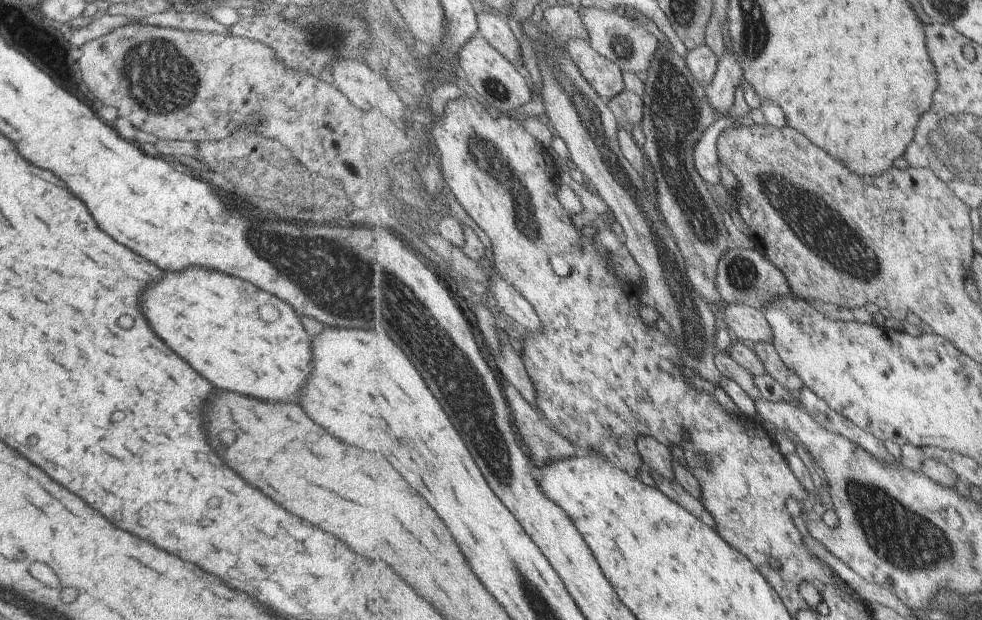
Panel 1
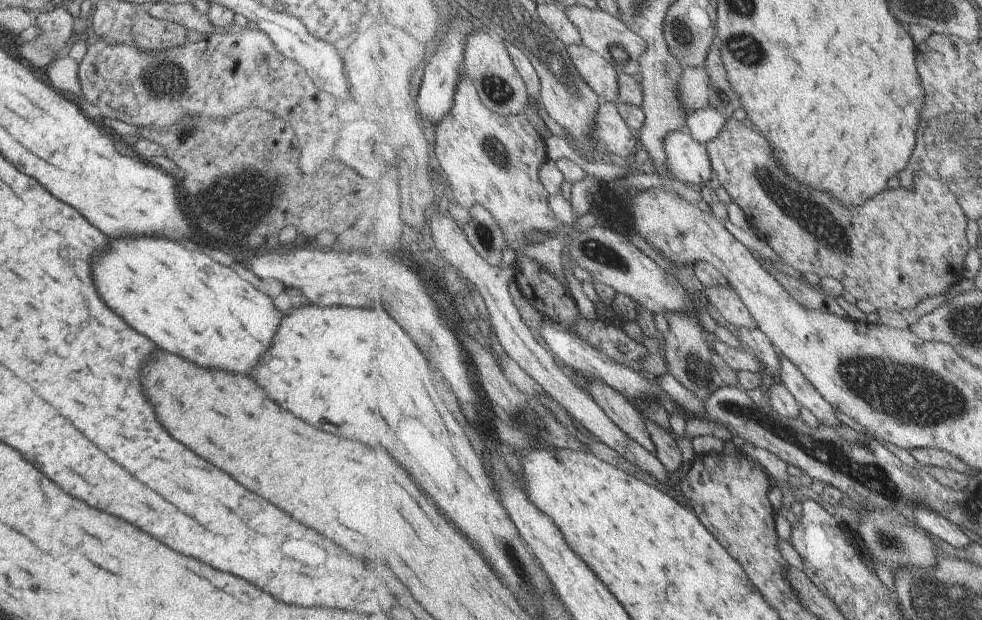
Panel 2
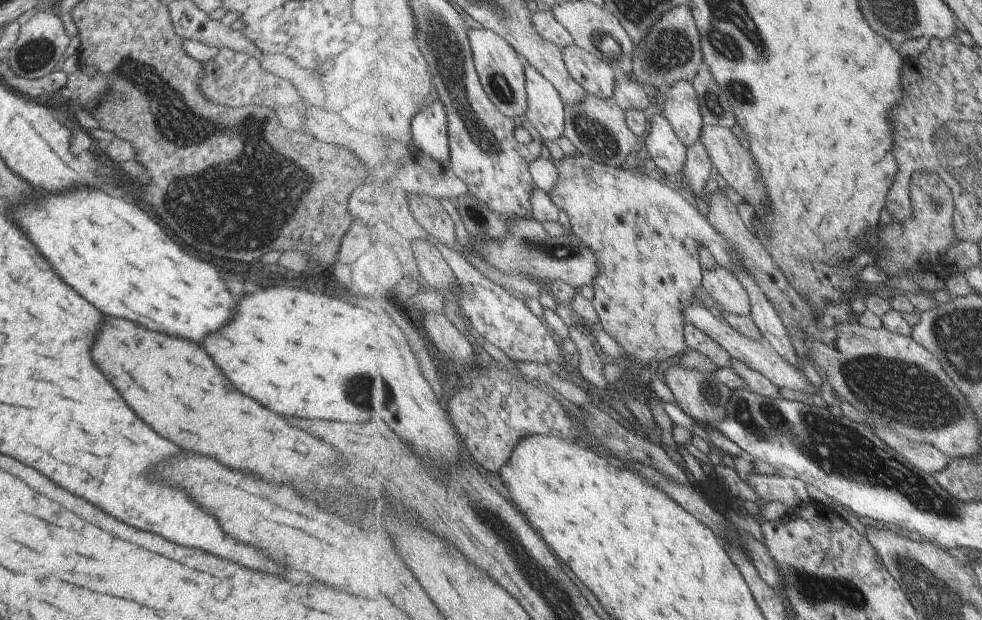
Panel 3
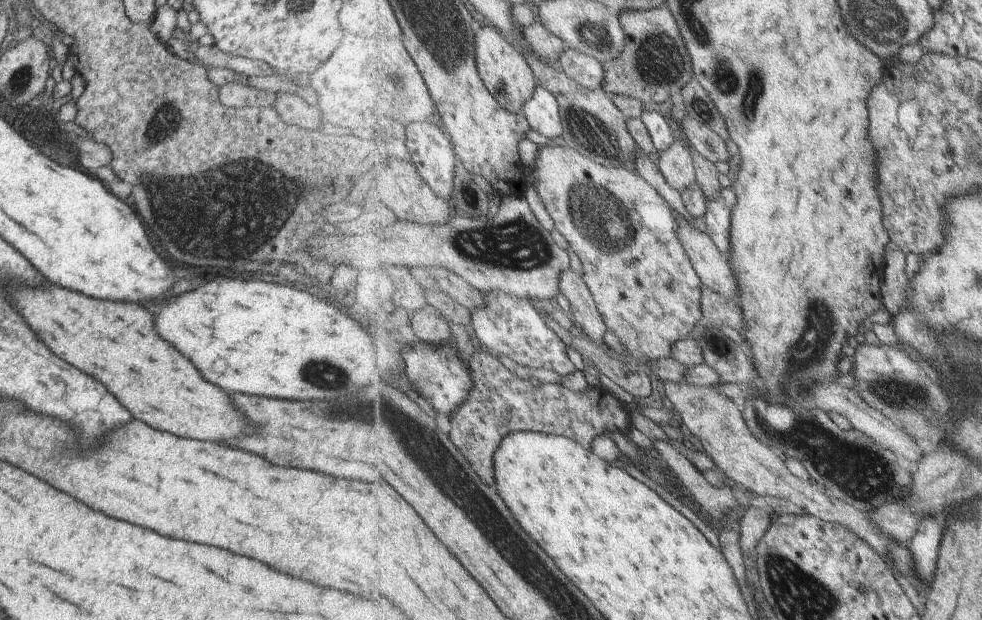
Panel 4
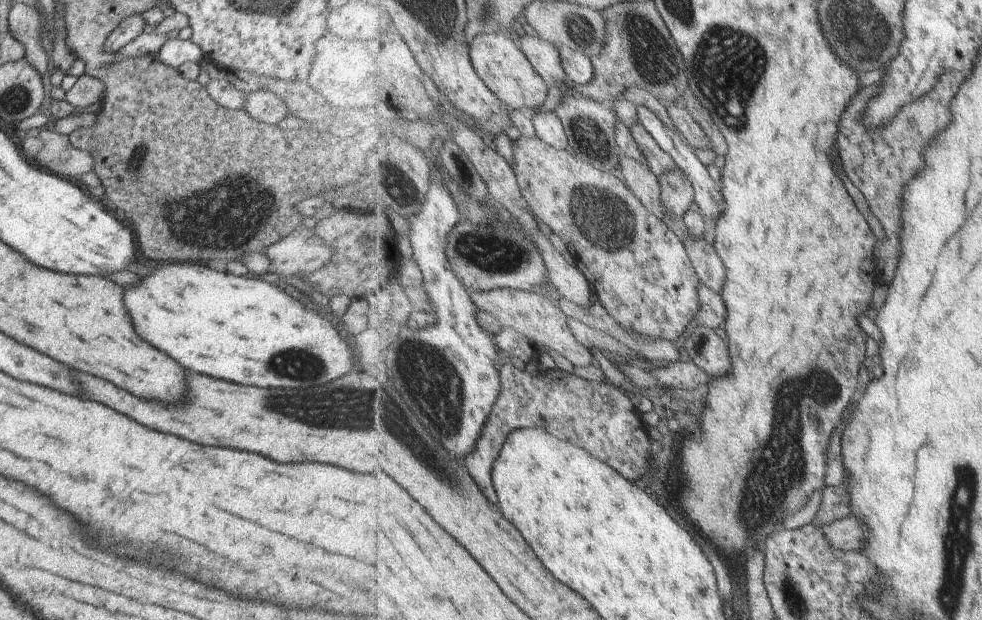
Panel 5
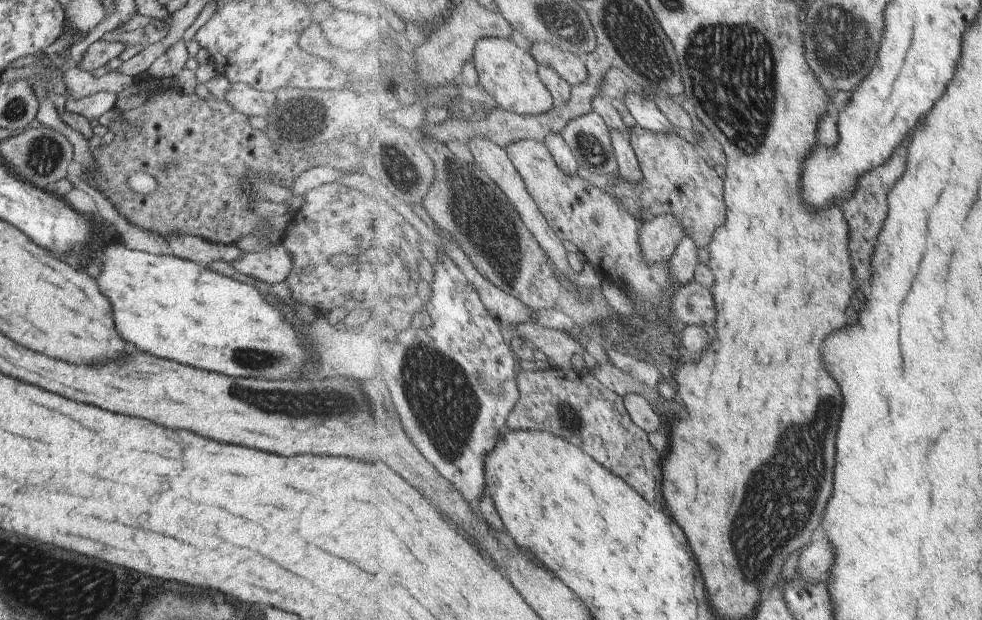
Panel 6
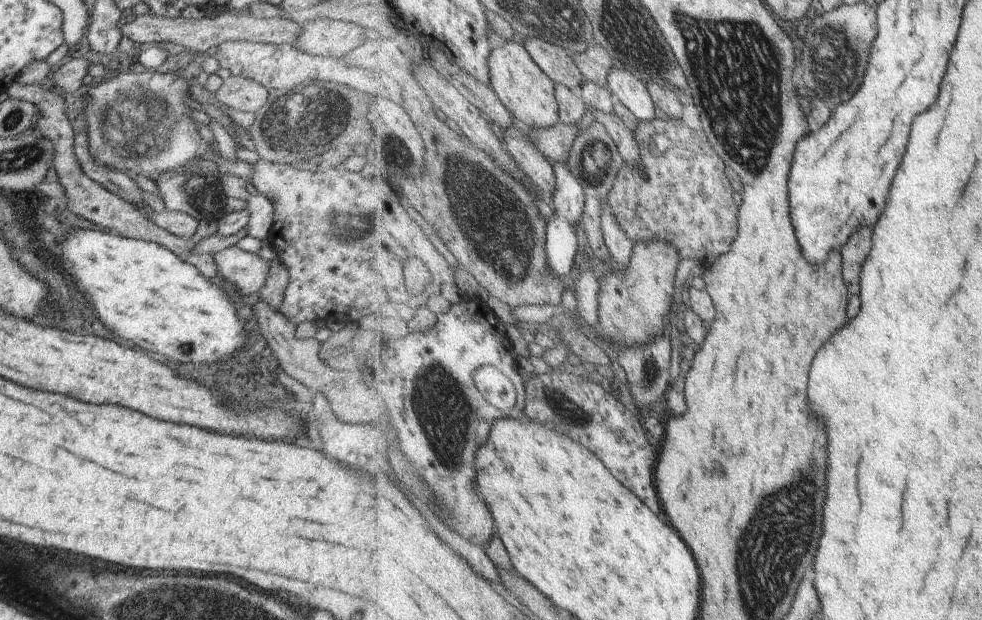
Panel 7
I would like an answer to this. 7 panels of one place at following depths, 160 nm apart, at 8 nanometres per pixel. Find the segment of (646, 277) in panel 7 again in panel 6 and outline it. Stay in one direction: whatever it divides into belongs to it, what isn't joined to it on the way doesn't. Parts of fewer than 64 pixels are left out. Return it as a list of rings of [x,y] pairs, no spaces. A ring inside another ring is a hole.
[[[669,216],[655,217],[639,230],[644,257],[651,265],[667,265],[685,236],[682,224]]]

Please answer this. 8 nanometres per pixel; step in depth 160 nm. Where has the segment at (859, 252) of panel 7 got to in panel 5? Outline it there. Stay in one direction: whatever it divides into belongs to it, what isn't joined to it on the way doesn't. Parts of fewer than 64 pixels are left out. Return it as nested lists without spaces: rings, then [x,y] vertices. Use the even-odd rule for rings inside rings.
[[[945,73],[939,80],[937,88],[932,90],[933,94],[927,94],[913,104],[905,106],[901,110],[901,116],[895,118],[887,128],[879,132],[869,132],[867,128],[863,128],[863,124],[859,124],[859,118],[865,112],[865,104],[873,96],[878,95],[880,84],[865,88],[857,98],[853,98],[853,102],[849,104],[849,110],[845,112],[845,126],[841,126],[841,138],[837,142],[841,148],[841,158],[843,158],[849,178],[863,192],[870,211],[881,223],[887,237],[881,242],[877,240],[877,248],[874,250],[874,264],[876,268],[883,270],[885,274],[883,278],[887,282],[891,282],[895,276],[895,266],[889,266],[889,260],[895,264],[899,258],[899,250],[901,250],[899,232],[901,232],[901,220],[903,220],[904,188],[925,166],[921,158],[923,148],[933,140],[933,136],[939,130],[945,130],[951,124],[953,120],[951,108],[949,108],[951,96],[957,94],[963,80],[965,80],[963,74]]]

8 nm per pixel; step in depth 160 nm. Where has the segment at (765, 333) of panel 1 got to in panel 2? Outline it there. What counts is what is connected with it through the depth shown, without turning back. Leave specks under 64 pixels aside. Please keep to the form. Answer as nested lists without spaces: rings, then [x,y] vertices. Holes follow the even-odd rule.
[[[731,285],[706,287],[705,294],[707,295],[707,300],[731,326],[735,326],[737,329],[758,326],[749,307]]]

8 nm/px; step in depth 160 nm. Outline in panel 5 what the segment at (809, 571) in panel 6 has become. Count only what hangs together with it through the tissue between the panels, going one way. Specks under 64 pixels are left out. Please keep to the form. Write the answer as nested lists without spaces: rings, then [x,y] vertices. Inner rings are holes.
[[[855,516],[845,517],[825,525],[823,529],[832,547],[838,551],[857,551],[863,548],[865,528],[863,528],[863,522]]]

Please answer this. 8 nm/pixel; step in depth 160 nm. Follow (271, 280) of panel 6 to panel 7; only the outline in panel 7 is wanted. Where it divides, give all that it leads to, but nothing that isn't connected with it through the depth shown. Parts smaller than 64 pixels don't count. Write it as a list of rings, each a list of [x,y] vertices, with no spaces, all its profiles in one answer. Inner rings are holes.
[[[237,245],[216,252],[212,259],[216,273],[240,295],[256,295],[265,282],[268,262]]]

